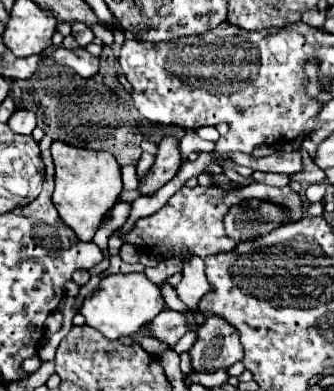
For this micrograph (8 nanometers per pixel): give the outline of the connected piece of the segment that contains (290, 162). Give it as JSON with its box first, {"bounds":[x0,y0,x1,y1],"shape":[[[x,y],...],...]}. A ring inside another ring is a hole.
{"bounds":[219,149,303,175],"shape":[[[299,149],[291,151],[291,153],[283,153],[277,151],[269,157],[261,157],[255,159],[251,155],[245,153],[233,153],[233,155],[219,155],[219,161],[223,159],[233,159],[237,165],[245,165],[251,169],[259,169],[259,171],[271,171],[271,173],[285,173],[285,175],[293,175],[293,173],[301,173],[303,171],[303,159]]]}

